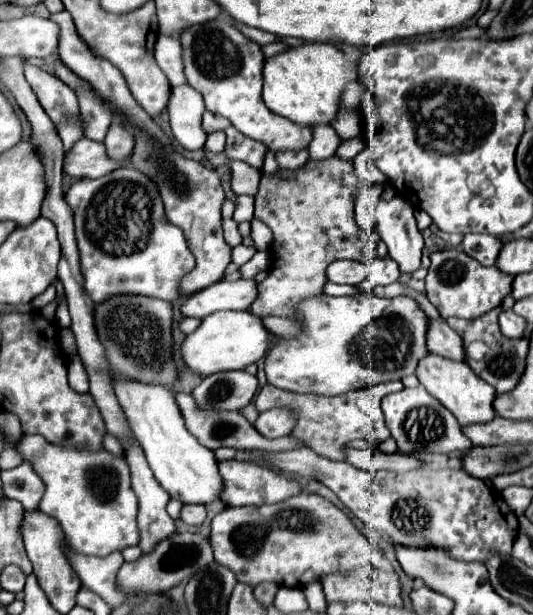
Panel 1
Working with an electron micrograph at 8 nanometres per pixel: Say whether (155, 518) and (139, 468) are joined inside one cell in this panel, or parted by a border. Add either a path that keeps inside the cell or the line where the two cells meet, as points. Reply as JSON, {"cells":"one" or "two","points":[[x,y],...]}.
{"cells":"one","points":[[150,494]]}

